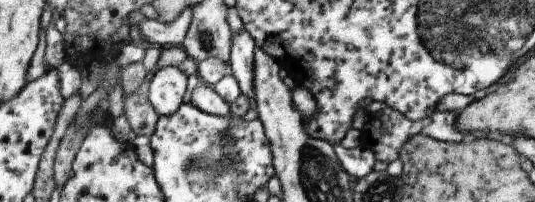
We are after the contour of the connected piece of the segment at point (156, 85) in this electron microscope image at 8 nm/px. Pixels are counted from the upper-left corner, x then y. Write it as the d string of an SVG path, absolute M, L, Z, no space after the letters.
M179 66L159 68L150 85L150 98L160 116L175 113L187 93L187 74Z

